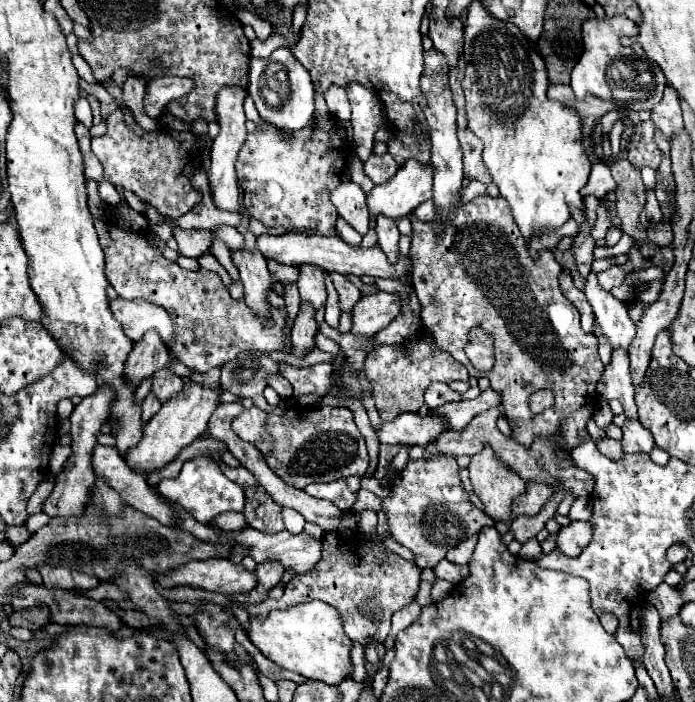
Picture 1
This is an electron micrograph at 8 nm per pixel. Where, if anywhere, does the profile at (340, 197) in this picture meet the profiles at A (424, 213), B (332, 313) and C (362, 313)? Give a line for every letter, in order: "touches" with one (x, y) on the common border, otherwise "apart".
A: apart
B: apart
C: apart

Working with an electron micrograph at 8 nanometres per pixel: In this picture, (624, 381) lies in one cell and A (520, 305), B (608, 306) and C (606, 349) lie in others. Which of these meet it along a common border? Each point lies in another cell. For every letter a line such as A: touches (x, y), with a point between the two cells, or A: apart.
A: touches (597, 385)
B: touches (621, 351)
C: touches (611, 358)

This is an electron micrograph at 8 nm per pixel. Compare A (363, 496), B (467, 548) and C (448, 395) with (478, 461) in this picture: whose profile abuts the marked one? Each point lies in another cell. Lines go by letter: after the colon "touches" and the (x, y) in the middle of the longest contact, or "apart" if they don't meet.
A: apart
B: apart
C: apart

